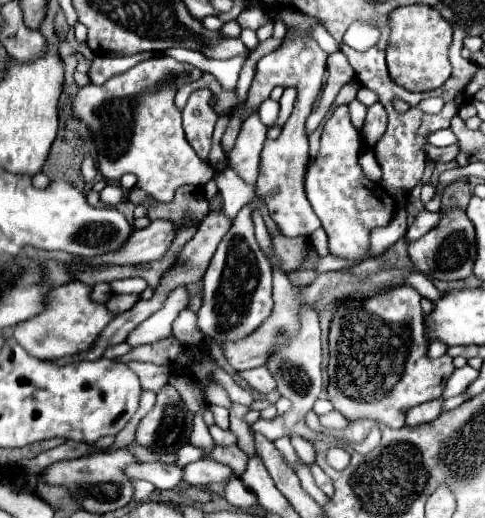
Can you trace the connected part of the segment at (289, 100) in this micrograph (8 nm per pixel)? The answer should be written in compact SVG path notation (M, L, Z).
M285 88L283 96L281 96L281 100L279 100L281 110L279 110L279 116L277 116L277 120L275 120L275 124L273 124L273 126L279 126L279 128L283 128L283 126L285 126L287 118L291 116L291 110L293 110L295 98L297 98L297 90L295 90L295 88Z

